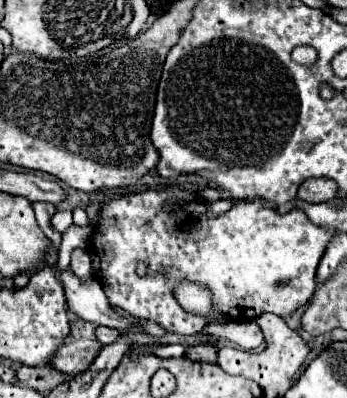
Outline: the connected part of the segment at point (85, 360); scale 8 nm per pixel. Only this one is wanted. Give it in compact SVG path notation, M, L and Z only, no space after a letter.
M99 341L67 343L67 345L59 347L55 357L51 359L51 367L65 371L69 375L81 375L83 371L87 371L91 367L91 363L97 357L97 353L101 351L101 347L103 345Z

